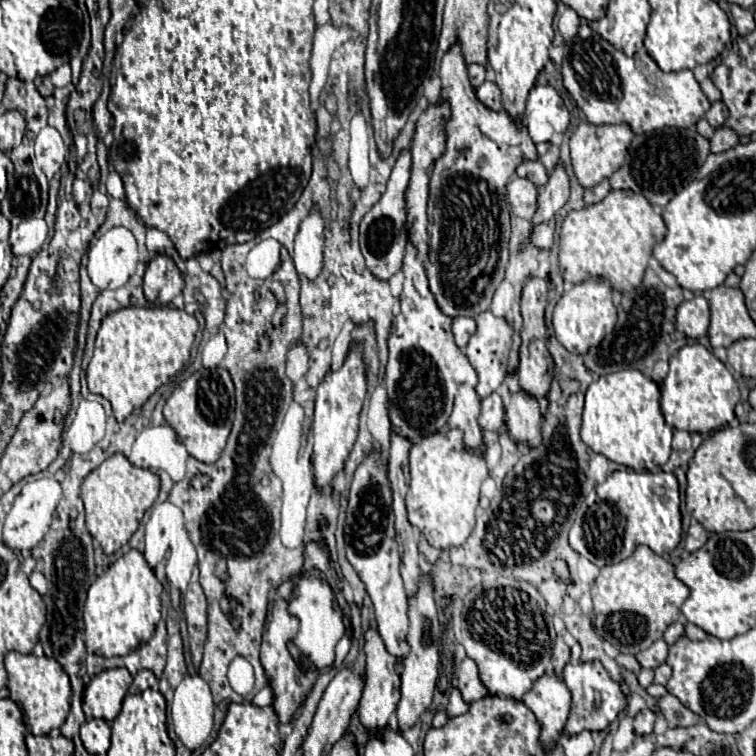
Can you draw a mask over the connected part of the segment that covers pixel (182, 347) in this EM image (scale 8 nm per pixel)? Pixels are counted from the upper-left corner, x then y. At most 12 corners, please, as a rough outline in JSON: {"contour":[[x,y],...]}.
{"contour":[[108,314],[88,390],[124,422],[190,358],[196,318]]}

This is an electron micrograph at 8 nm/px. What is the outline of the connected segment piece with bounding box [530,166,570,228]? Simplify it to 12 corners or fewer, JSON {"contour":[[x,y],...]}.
{"contour":[[558,166],[548,184],[540,200],[530,228],[548,222],[566,204],[568,174]]}

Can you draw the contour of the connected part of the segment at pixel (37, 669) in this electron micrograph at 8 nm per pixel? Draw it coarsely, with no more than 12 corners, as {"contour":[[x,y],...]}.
{"contour":[[10,652],[8,690],[34,736],[60,728],[70,680],[54,658]]}

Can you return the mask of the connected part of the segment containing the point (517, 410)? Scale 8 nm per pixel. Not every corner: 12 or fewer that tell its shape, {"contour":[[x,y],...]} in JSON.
{"contour":[[520,390],[506,400],[506,426],[516,442],[538,446],[538,400]]}

